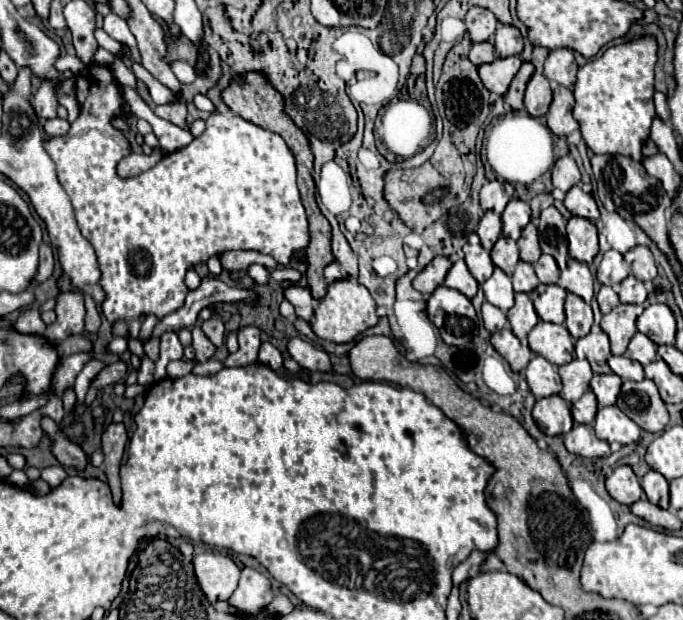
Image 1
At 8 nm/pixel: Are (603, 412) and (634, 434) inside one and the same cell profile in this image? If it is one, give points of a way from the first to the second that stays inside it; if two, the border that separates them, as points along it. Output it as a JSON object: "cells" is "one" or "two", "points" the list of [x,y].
{"cells":"one","points":[[630,429]]}

